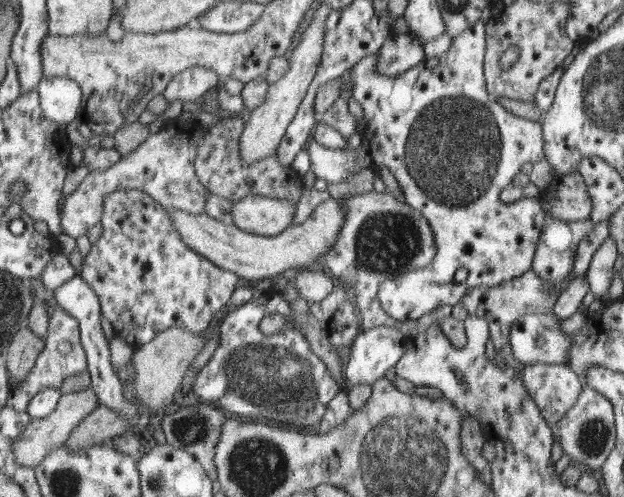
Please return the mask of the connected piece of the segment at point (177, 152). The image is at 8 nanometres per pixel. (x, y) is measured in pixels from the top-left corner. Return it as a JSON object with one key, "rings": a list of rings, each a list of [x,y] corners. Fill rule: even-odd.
{"rings":[[[180,119],[167,121],[162,131],[149,135],[137,149],[104,172],[90,172],[79,187],[64,198],[63,233],[76,240],[103,218],[104,197],[122,190],[142,190],[154,197],[167,209],[180,209],[192,215],[206,212],[209,193],[195,172],[195,160],[205,131],[199,122]]]}

